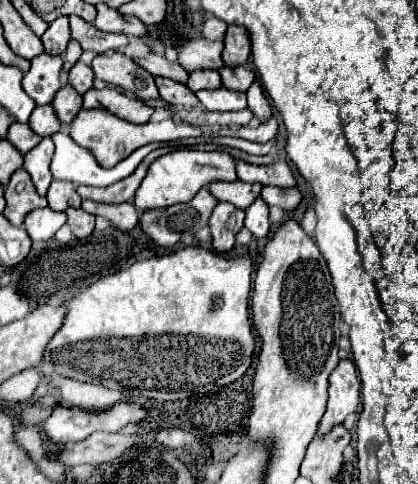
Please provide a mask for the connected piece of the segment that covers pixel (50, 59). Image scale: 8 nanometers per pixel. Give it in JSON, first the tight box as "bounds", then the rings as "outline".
{"bounds":[23,53,63,105],"outline":[[[41,53],[31,61],[31,69],[23,77],[23,89],[37,105],[49,105],[53,95],[61,89],[61,67],[63,59],[59,55]]]}

